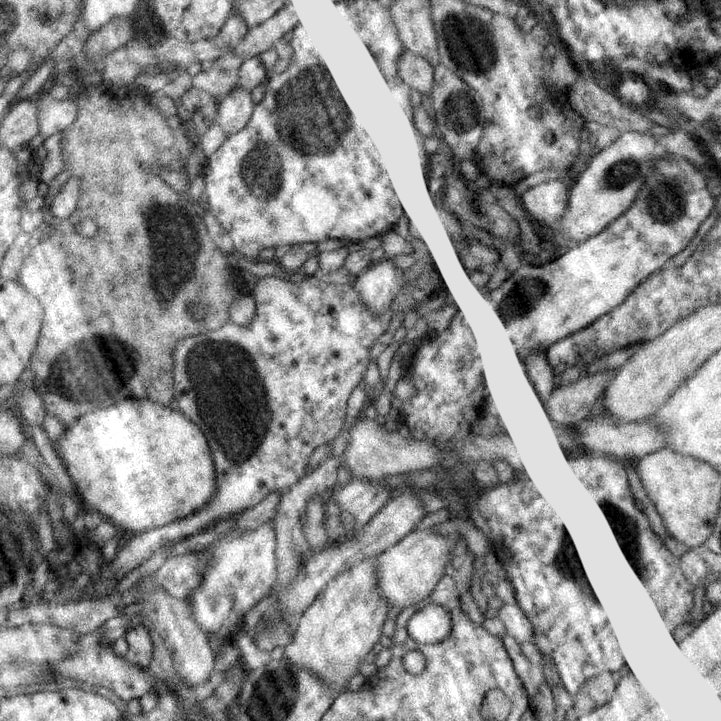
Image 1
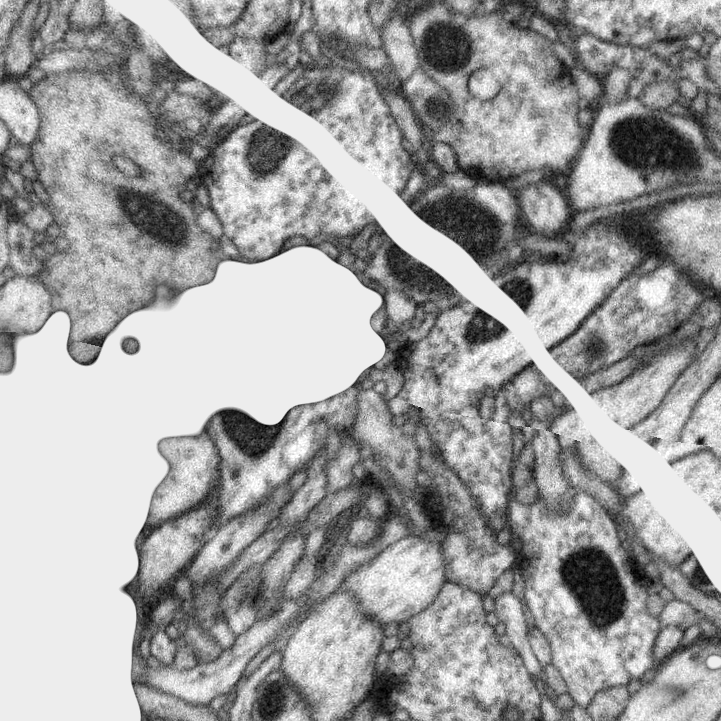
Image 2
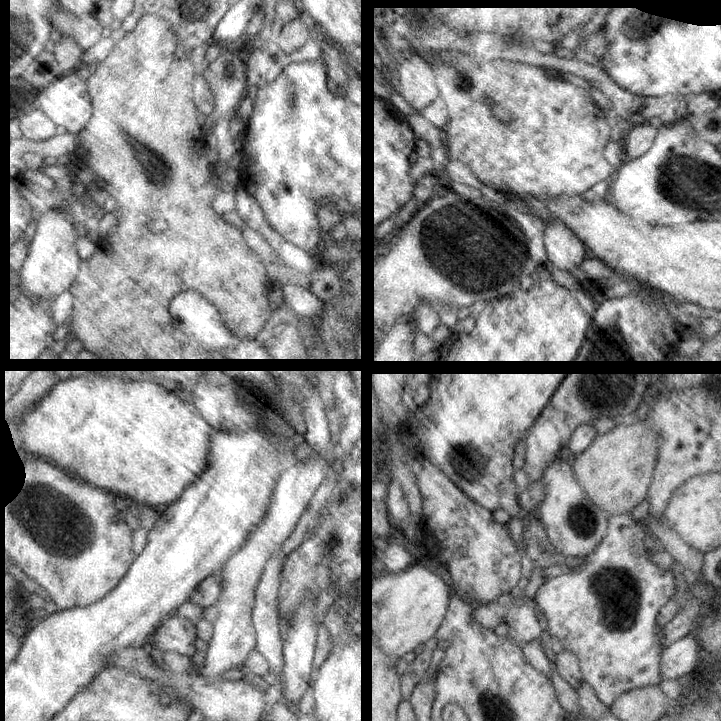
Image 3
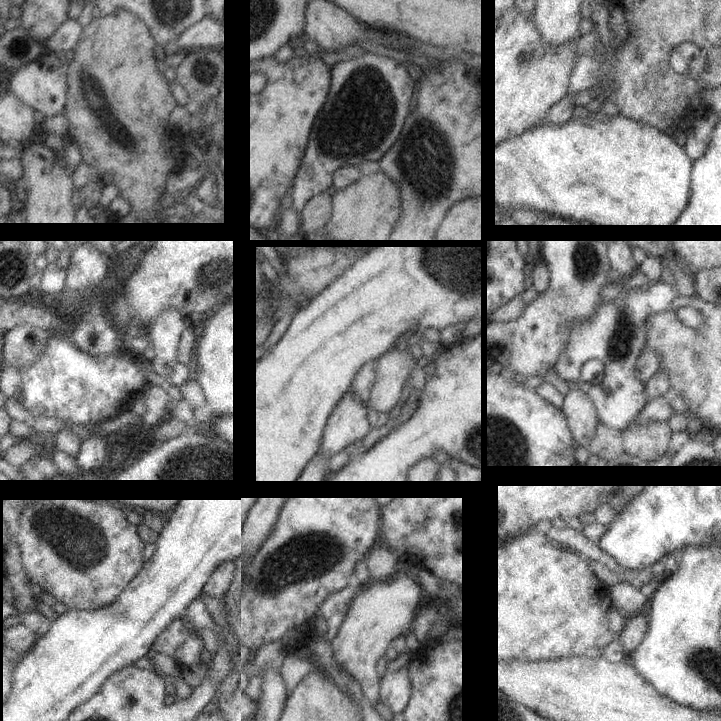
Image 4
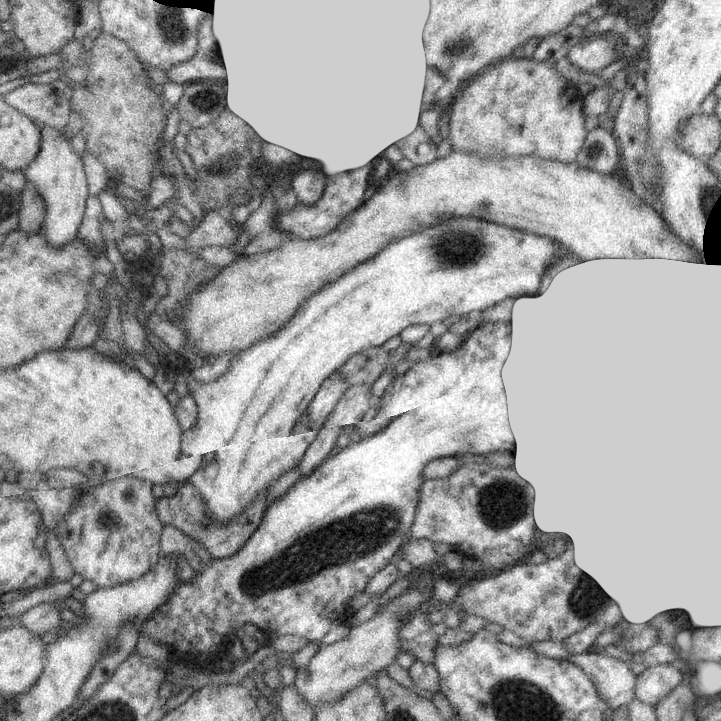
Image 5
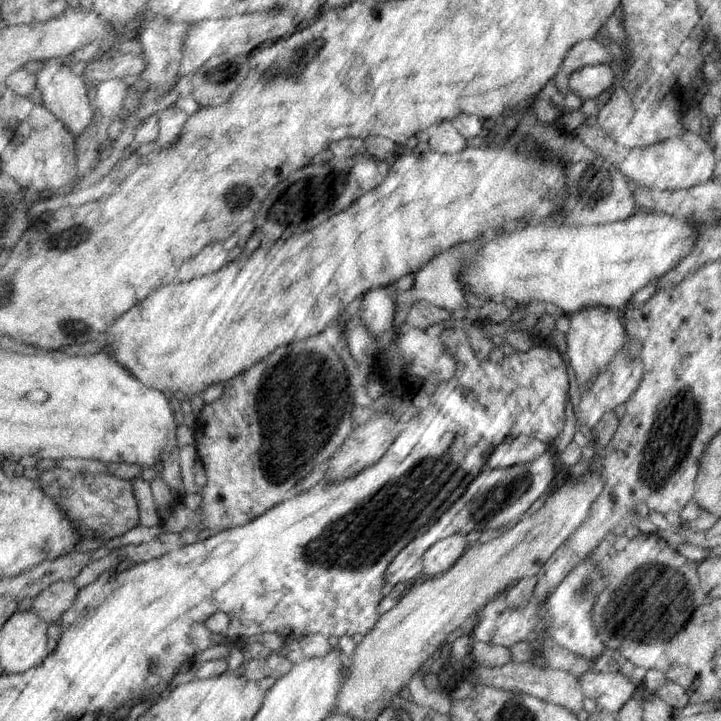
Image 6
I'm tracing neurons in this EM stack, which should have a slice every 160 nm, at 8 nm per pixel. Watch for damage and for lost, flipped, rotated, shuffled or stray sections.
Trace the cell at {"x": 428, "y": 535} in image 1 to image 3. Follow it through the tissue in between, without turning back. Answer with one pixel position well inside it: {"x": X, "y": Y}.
{"x": 402, "y": 608}

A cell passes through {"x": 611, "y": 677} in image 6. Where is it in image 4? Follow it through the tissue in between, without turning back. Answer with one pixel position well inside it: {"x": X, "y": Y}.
{"x": 582, "y": 420}

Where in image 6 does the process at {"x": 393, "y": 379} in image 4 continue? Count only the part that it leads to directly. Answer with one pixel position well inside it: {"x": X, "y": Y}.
{"x": 369, "y": 443}

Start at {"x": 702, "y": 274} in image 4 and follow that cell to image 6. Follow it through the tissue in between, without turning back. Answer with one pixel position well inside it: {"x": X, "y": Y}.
{"x": 714, "y": 574}

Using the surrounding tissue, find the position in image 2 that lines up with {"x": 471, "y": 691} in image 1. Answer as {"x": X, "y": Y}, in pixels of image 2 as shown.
{"x": 483, "y": 693}

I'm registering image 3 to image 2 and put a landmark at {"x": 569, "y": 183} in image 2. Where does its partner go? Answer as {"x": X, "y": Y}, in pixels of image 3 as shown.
{"x": 583, "y": 207}

